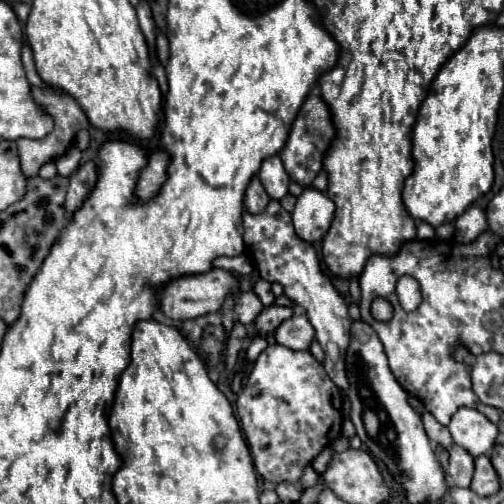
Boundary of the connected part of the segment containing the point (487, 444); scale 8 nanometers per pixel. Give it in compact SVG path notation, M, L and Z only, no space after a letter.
M459 408L449 424L449 432L473 458L487 454L497 438L497 426L475 408Z

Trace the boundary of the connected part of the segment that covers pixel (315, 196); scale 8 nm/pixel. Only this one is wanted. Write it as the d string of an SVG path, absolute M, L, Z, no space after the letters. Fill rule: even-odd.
M305 188L303 194L297 198L295 210L293 210L293 224L299 238L307 242L319 242L333 220L335 204L329 200L329 196L317 188Z

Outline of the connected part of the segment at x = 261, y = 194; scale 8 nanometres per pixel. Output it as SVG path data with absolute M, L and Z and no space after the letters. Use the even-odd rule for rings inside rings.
M253 176L247 190L245 190L245 208L251 212L251 214L259 214L265 210L265 206L269 204L269 194L263 190L261 182L259 182L259 176Z

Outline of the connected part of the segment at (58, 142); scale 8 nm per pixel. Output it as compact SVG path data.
M31 86L31 93L35 102L45 110L45 114L49 114L53 118L53 132L47 134L43 140L17 140L17 150L19 150L19 160L21 160L21 170L25 174L25 178L33 178L39 174L39 168L45 162L55 162L57 158L61 158L75 140L75 134L83 128L89 128L89 120L83 114L83 110L79 108L79 104L65 94L57 94L51 88L37 88Z

